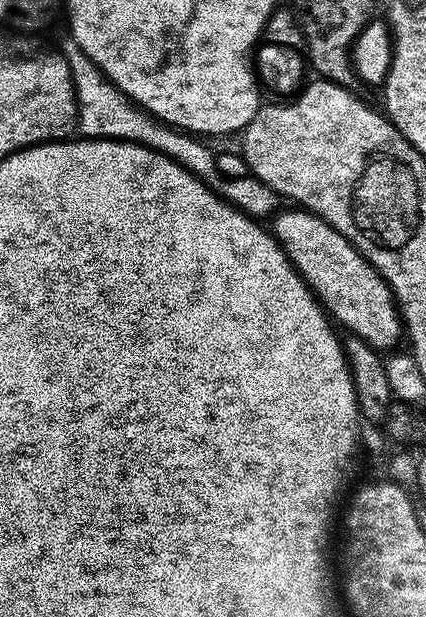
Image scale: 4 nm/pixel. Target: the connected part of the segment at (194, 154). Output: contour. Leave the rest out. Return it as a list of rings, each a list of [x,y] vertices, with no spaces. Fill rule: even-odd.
[[[69,37],[64,38],[61,54],[71,67],[71,76],[75,82],[75,100],[79,103],[77,127],[86,138],[123,139],[126,143],[140,143],[143,147],[168,155],[185,170],[192,171],[212,193],[239,208],[243,214],[250,215],[252,219],[263,221],[266,220],[266,215],[271,217],[276,214],[281,199],[273,189],[269,189],[269,185],[265,185],[265,181],[250,173],[242,173],[243,175],[237,176],[236,179],[222,175],[215,164],[214,153],[203,144],[206,142],[202,138],[166,125],[154,115],[140,110],[99,72],[97,65],[93,65],[93,61],[89,61],[89,57],[85,57],[85,53]]]

